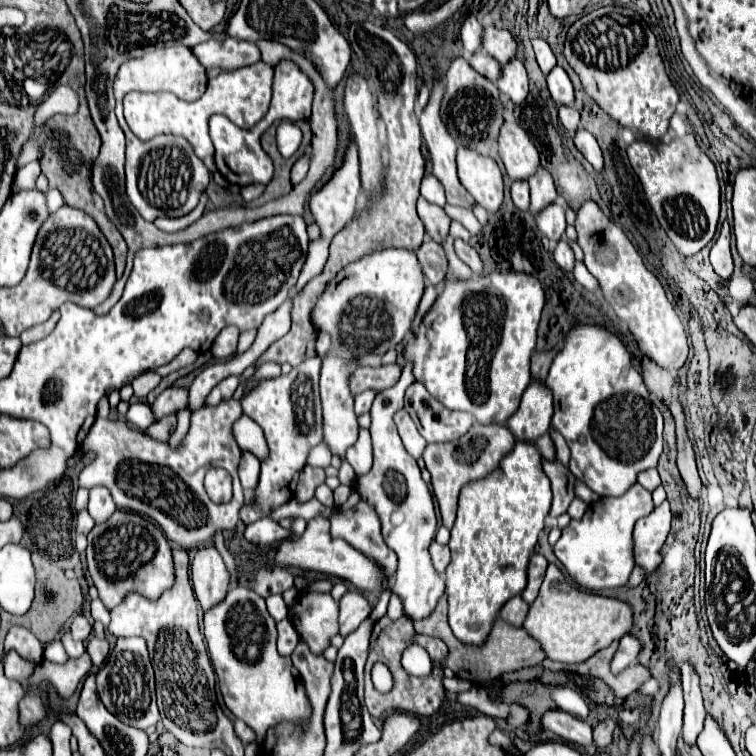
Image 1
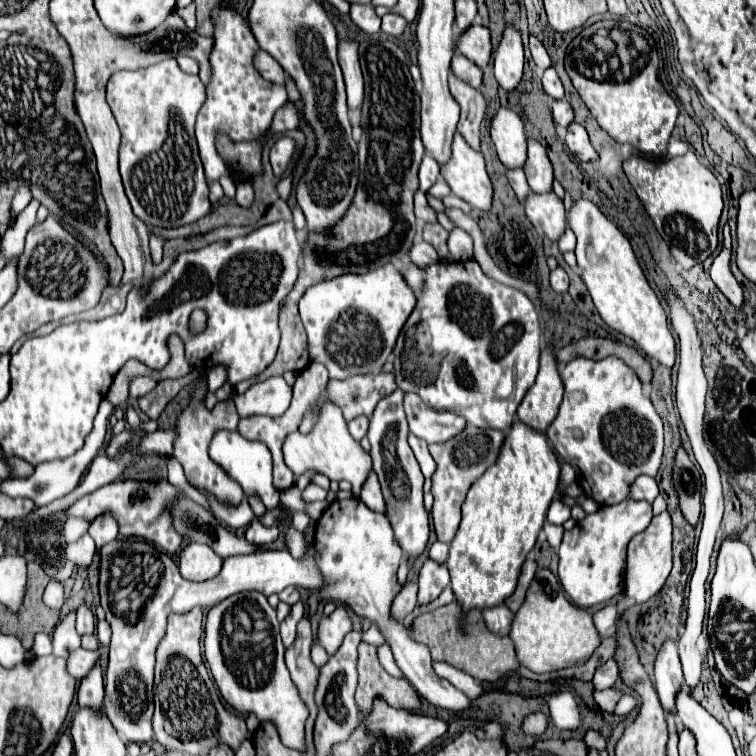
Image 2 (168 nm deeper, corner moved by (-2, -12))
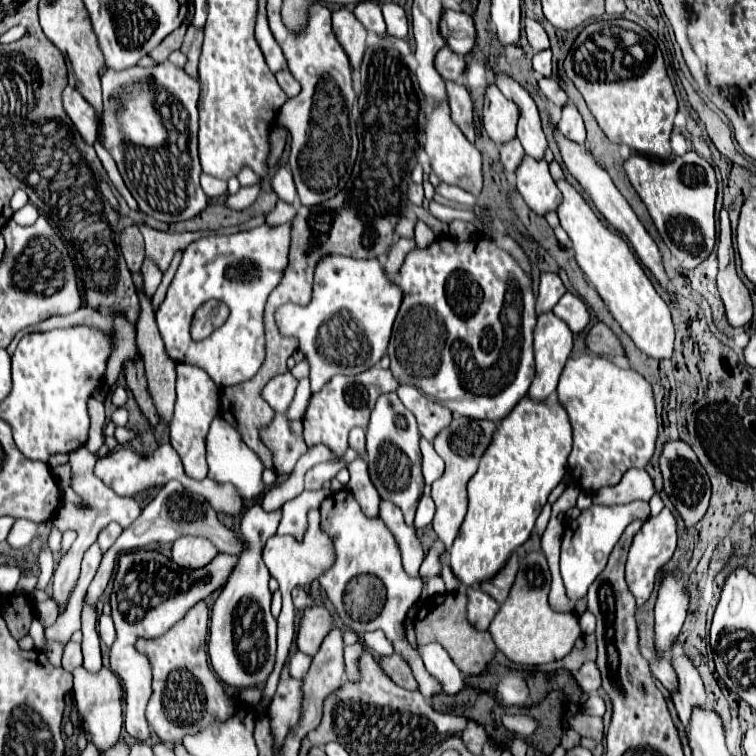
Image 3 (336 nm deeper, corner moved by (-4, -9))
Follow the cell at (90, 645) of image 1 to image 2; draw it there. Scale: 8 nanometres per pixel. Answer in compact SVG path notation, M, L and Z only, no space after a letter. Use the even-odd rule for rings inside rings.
M78 648L76 652L72 652L72 656L68 658L68 672L72 676L76 676L78 680L82 680L84 676L88 676L88 672L100 662L100 652L90 652L84 648Z

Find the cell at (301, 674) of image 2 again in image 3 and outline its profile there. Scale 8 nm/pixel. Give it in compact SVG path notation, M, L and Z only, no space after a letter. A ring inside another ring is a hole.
M286 667L282 669L278 689L272 697L268 715L272 719L272 729L274 737L278 737L278 745L282 743L282 737L286 737L288 729L296 725L300 717L300 703L302 703L302 691L300 691L302 681L294 681L292 677L286 675Z

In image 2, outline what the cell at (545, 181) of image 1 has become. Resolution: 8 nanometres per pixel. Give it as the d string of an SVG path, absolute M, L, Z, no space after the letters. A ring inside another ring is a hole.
M528 138L528 160L524 164L524 172L528 186L534 194L552 192L552 182L554 182L552 164L546 156L546 148L532 138Z

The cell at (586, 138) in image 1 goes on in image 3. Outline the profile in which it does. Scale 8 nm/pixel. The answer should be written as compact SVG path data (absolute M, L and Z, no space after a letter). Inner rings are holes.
M566 103L566 105L562 107L560 121L558 121L558 129L560 129L566 137L570 137L572 141L584 143L584 139L586 139L584 121L582 121L578 109L576 109L572 103Z

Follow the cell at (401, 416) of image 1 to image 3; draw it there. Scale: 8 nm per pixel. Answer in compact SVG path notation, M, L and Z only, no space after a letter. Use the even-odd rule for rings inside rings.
M424 437L420 439L420 453L422 453L424 481L426 481L426 487L430 487L434 483L434 479L440 477L440 473L444 473L444 461L438 457L438 453L432 447L432 443L426 441Z

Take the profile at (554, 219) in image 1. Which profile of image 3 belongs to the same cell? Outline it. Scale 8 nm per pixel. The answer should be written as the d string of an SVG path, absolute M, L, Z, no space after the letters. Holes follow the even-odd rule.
M524 155L516 169L516 189L524 197L526 205L538 215L554 211L562 199L548 171L548 163L544 159L534 159L528 155Z

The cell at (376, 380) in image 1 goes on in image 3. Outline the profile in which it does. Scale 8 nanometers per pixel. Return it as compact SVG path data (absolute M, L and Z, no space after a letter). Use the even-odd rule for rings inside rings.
M374 365L372 369L352 375L352 377L332 377L322 393L314 393L310 399L310 405L306 409L304 419L304 441L308 447L314 447L318 443L326 445L334 455L342 455L348 449L348 433L352 427L366 427L366 421L370 417L370 411L374 409L376 399L382 393L392 393L398 389L398 381L394 381L390 369L382 369L380 365Z

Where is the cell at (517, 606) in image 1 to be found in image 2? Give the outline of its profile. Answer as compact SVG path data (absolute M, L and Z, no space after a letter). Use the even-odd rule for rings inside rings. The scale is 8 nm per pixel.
M502 604L496 608L484 610L484 620L488 622L488 628L492 628L492 632L496 632L498 636L508 636L514 620L514 612Z

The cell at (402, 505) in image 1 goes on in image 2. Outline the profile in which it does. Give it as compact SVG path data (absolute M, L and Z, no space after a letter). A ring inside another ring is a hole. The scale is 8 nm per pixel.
M398 388L390 396L386 396L378 402L378 406L370 418L368 440L372 446L370 456L374 462L374 472L378 474L382 494L386 500L386 518L392 524L394 538L400 544L404 556L410 560L410 566L414 566L414 562L426 550L426 544L430 538L430 514L424 508L424 500L422 500L424 476L406 442L408 424L406 424L402 400L404 400L404 392Z

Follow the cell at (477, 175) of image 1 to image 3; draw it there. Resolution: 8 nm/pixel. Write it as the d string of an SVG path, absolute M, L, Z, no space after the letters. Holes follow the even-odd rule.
M440 101L440 103L432 109L432 113L426 117L424 133L426 133L424 149L426 149L428 157L430 157L432 171L434 171L444 183L458 185L458 187L462 187L464 191L468 191L468 193L472 193L472 195L478 195L480 189L482 189L482 157L480 157L480 151L464 137L464 133L458 129L458 125L454 125L446 101Z

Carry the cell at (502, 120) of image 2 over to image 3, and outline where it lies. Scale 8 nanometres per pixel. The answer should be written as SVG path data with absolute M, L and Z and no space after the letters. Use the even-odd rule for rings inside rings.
M488 85L484 93L482 123L490 139L498 145L510 141L516 135L516 121L518 121L518 107L514 105L514 101L506 99L496 85Z

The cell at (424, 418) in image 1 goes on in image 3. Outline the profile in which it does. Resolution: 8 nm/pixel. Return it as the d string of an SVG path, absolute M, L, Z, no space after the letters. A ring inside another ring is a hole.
M398 387L396 389L400 401L406 405L406 409L410 409L418 421L418 429L422 433L422 437L426 437L428 441L432 441L438 431L442 431L446 425L450 425L452 421L452 413L446 407L440 407L440 403L432 401L430 397L418 393L418 389L414 387Z

